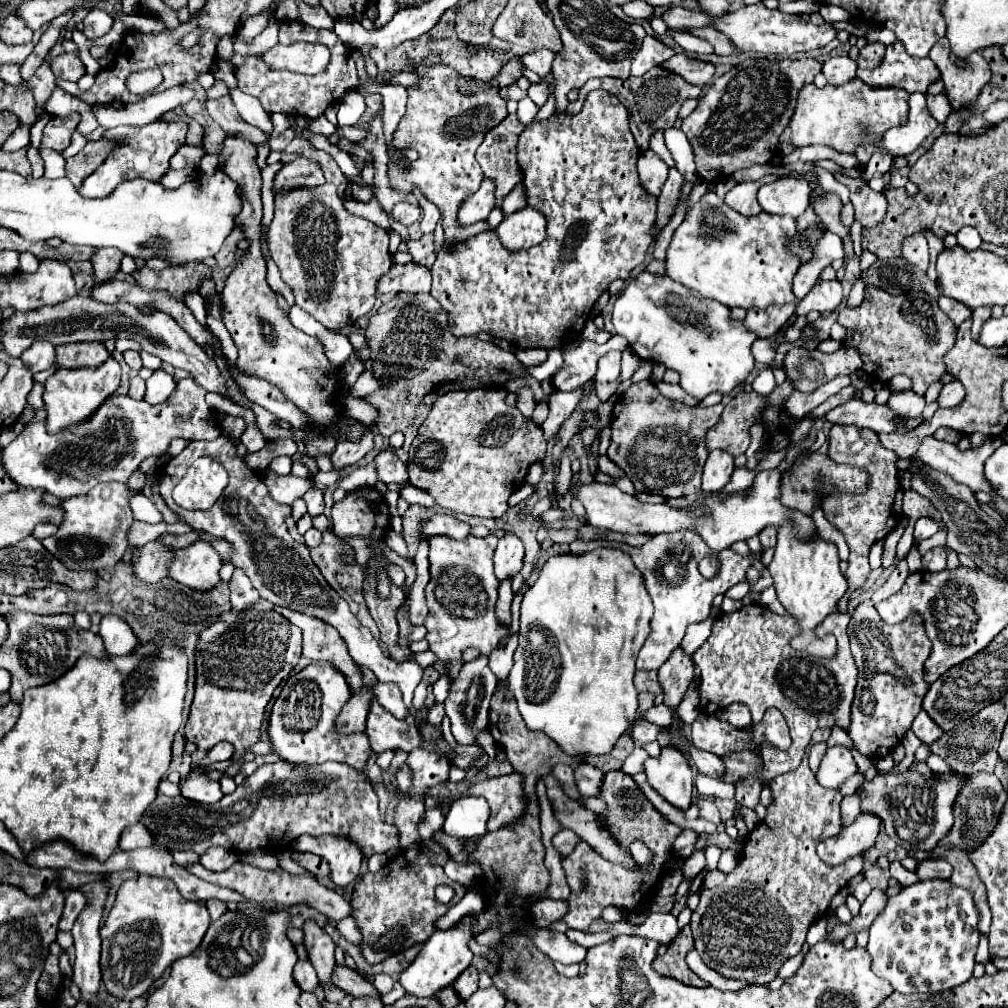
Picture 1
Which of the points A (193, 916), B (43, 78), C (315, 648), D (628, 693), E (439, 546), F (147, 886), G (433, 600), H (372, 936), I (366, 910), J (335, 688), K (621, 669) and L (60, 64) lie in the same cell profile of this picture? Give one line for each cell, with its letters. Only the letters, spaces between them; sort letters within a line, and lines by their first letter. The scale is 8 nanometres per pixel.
A F
B
C
D K
E G
H I
J
L

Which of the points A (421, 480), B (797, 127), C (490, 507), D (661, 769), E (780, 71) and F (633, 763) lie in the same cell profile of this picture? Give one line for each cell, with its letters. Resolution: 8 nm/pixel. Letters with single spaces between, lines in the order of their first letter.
A C
B
D
E
F

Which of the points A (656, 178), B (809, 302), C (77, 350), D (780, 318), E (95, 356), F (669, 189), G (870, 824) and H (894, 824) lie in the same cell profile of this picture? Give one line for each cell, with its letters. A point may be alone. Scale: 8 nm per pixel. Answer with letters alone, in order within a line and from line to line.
A
B
C E
D
F
G
H

